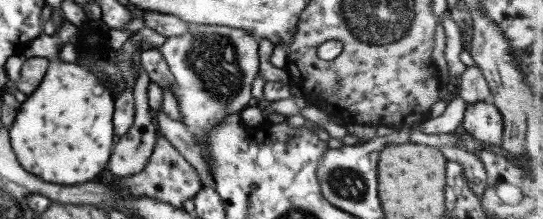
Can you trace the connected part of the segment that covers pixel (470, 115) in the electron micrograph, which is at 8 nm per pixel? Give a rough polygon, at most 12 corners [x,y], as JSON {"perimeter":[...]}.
{"perimeter":[[491,101],[467,103],[461,126],[500,145],[502,116]]}

